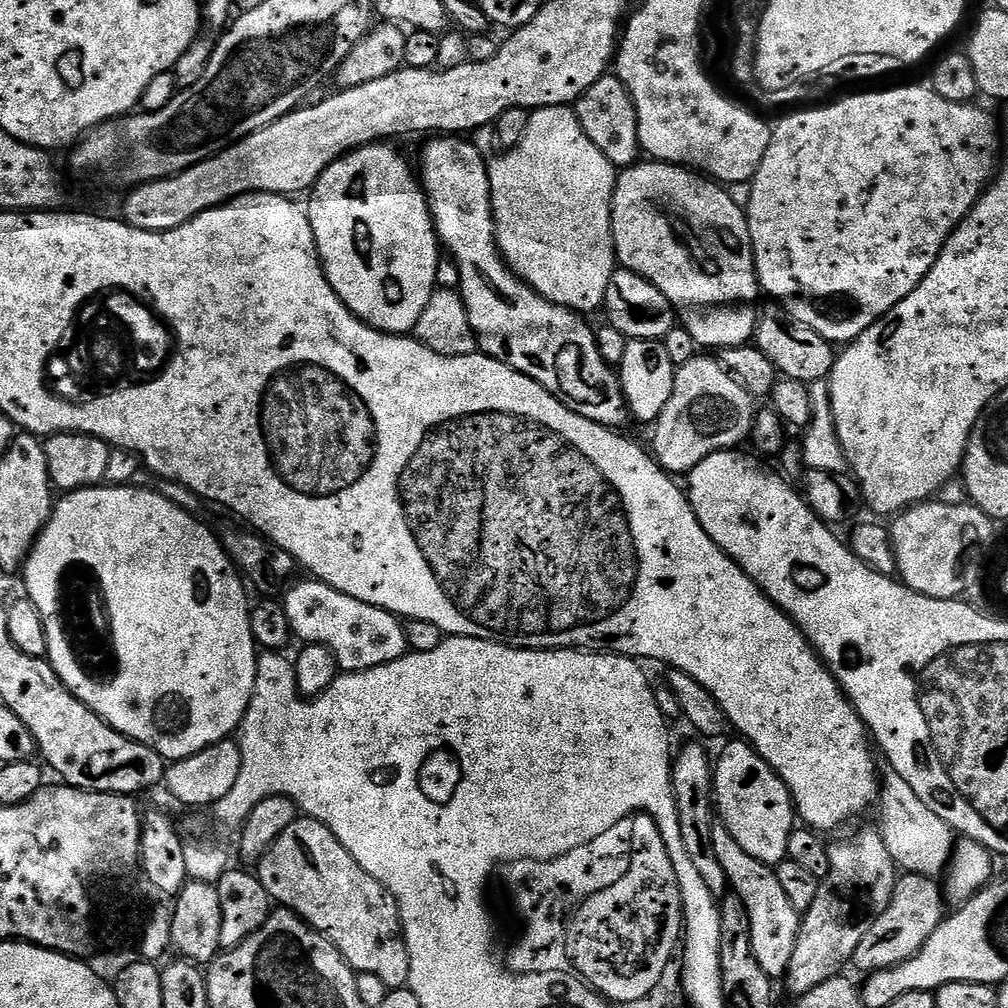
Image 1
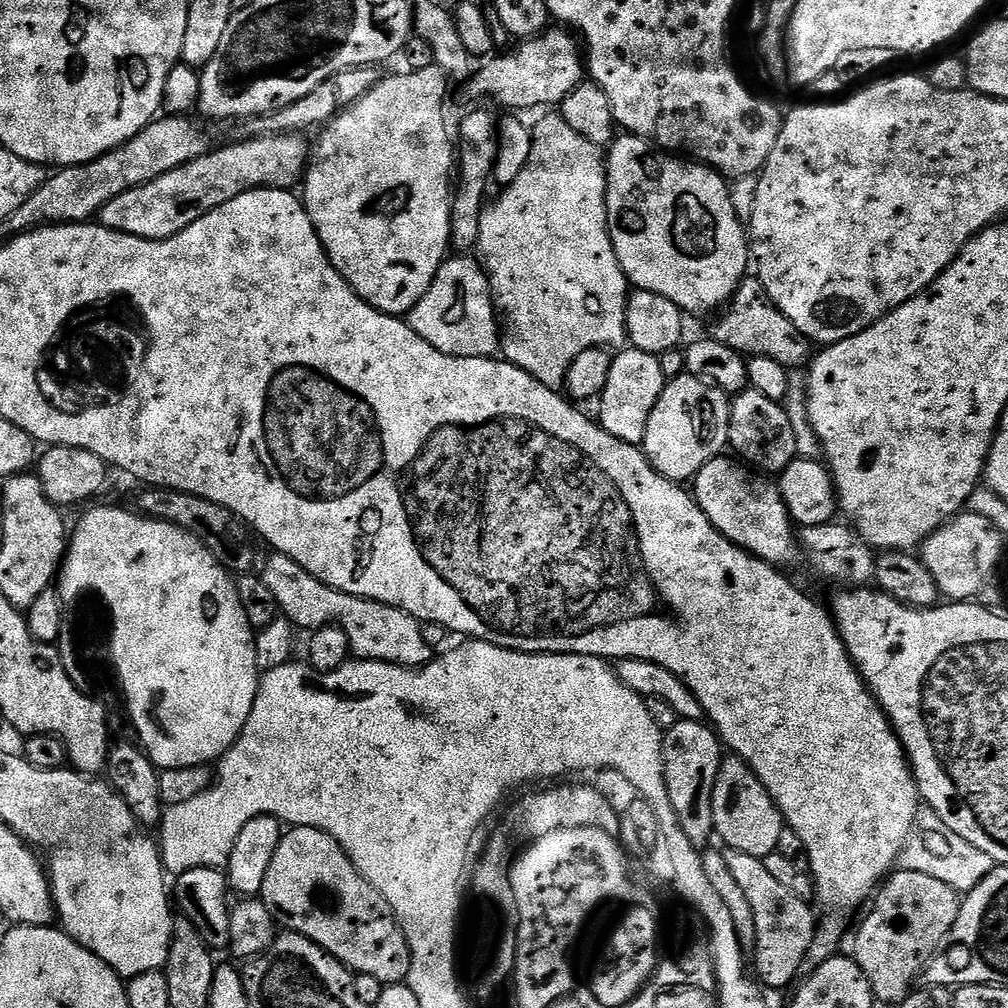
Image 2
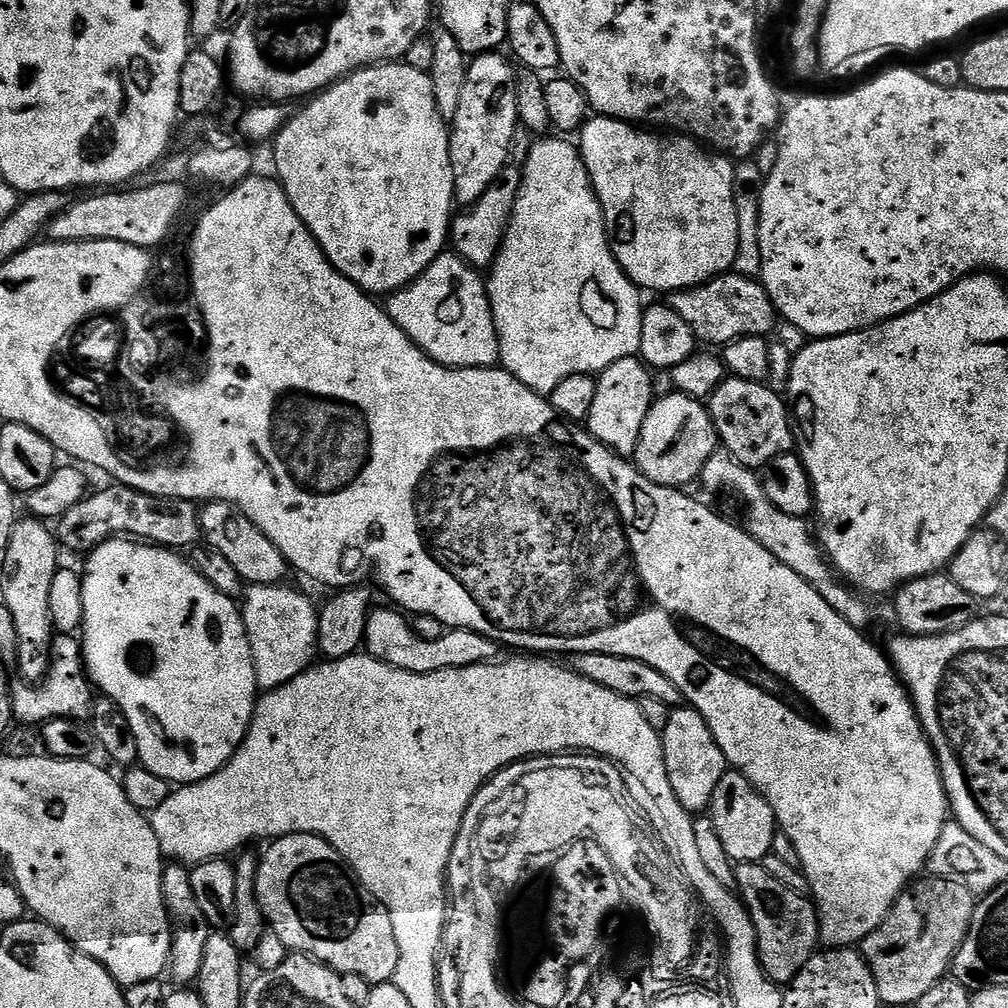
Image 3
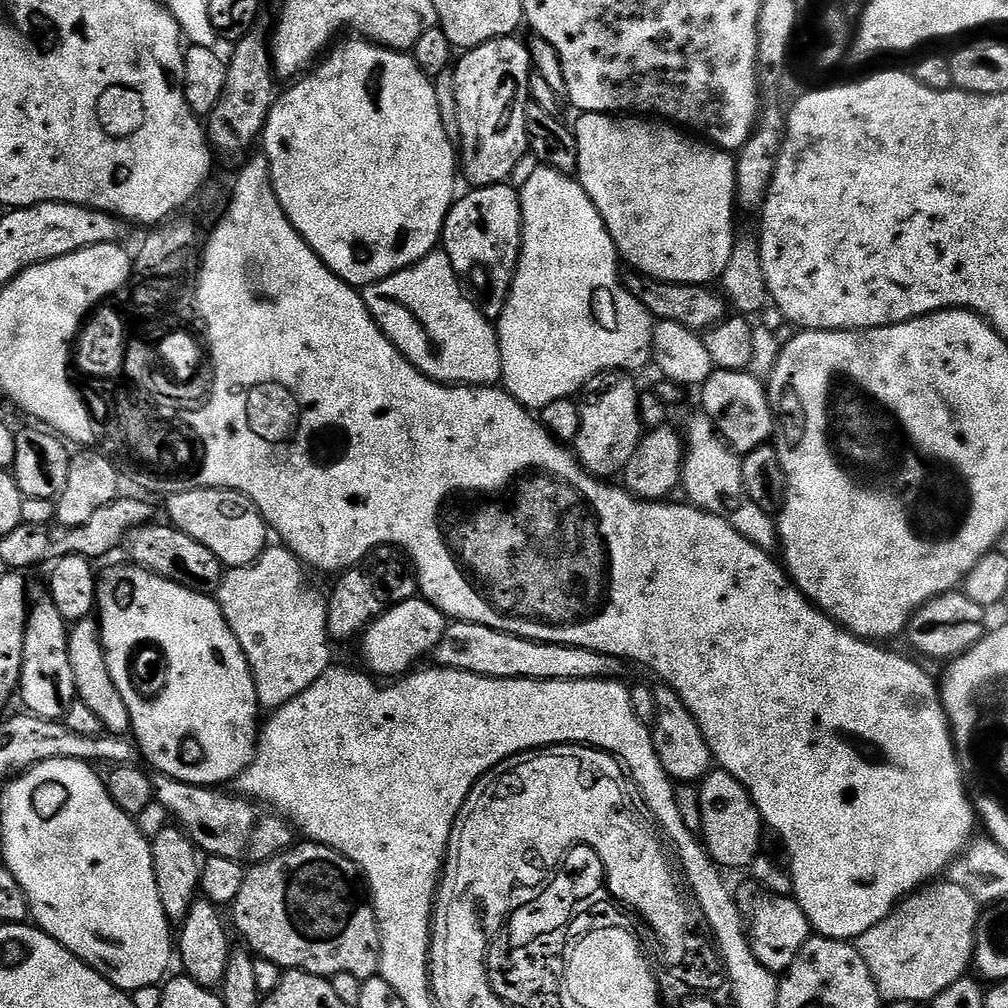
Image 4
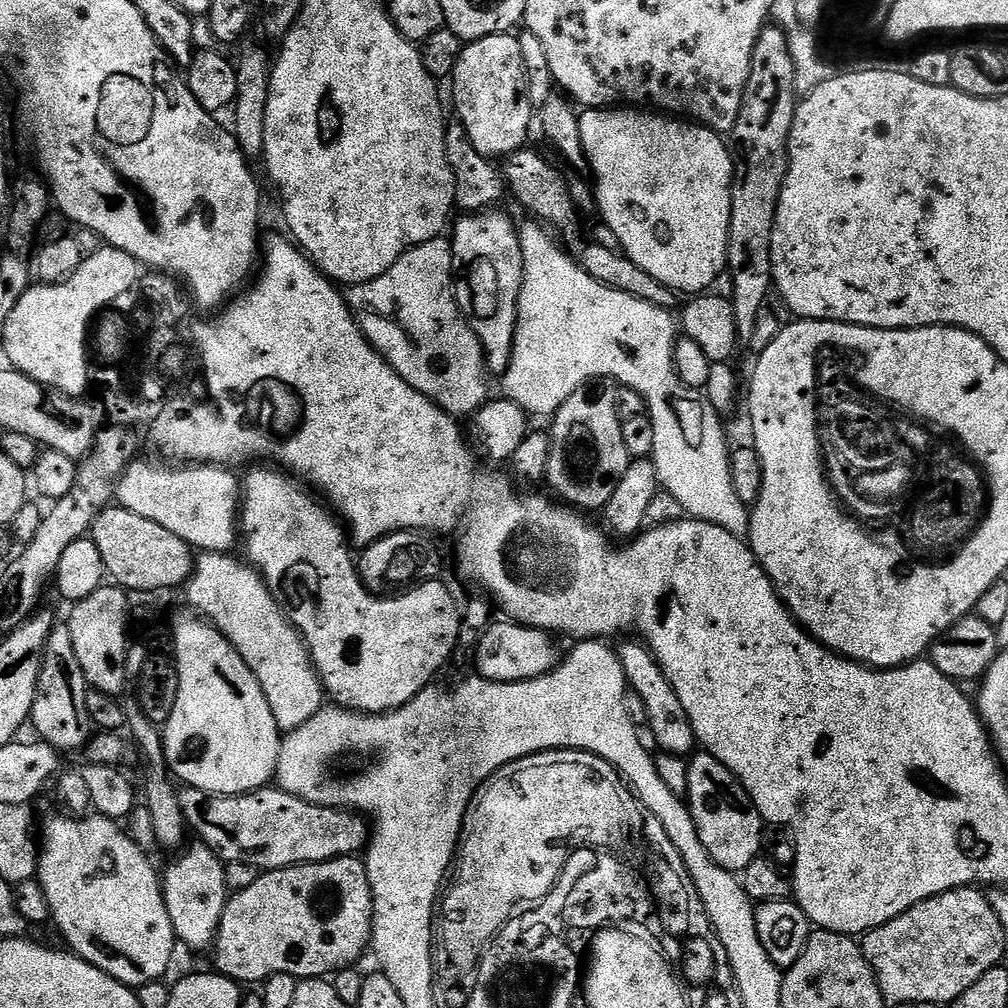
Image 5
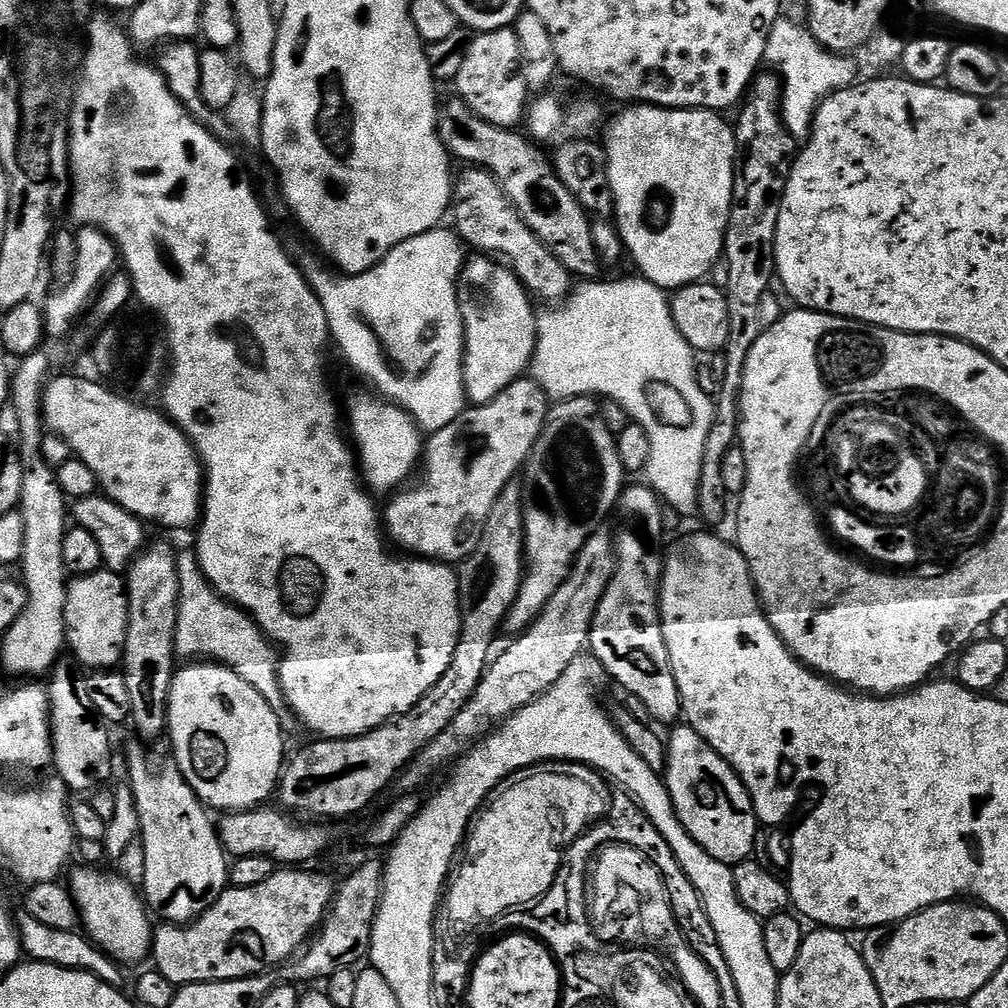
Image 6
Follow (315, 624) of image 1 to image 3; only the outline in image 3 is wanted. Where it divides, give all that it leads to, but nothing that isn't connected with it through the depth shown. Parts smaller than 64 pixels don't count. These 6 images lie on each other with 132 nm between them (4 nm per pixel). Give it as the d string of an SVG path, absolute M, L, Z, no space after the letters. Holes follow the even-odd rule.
M208 502L199 509L200 534L203 543L213 548L238 574L249 584L279 584L287 581L290 573L290 565L284 555L262 534L254 522L250 522L240 513L235 504L222 504L219 502ZM392 606L387 607L380 609L377 607L375 610L369 611L363 642L367 655L374 657L375 660L381 660L386 666L414 674L430 674L438 670L465 668L475 664L491 664L497 659L498 645L495 640L465 628L445 630L442 638L427 640L416 633L415 627L403 611Z

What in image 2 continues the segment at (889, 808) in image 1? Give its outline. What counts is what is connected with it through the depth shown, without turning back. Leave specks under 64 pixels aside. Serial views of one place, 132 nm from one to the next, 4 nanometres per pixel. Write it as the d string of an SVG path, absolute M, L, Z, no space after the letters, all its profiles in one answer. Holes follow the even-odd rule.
M922 810L916 815L916 829L900 851L898 864L906 872L930 874L930 878L946 882L946 886L961 894L972 892L994 867L990 854L982 854L982 850L970 846L970 842L958 838L958 834L954 834L954 830L950 830L950 826L930 810Z

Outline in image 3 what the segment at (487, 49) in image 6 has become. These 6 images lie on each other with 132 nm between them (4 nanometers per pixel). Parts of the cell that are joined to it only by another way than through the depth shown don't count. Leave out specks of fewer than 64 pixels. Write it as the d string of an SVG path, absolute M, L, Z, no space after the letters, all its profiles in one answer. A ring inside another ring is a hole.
M499 51L485 52L469 63L466 82L462 86L462 102L458 102L458 114L450 124L448 141L457 205L471 206L478 202L478 198L486 194L490 182L494 182L509 163L508 151L518 129L515 102L517 69L508 65L507 55L500 55Z

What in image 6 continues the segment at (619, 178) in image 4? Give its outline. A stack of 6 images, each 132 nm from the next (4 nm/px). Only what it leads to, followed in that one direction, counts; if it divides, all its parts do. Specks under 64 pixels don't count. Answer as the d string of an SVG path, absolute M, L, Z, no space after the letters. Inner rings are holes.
M632 104L625 112L620 112L603 129L604 140L602 147L606 157L606 171L608 174L608 185L612 191L612 208L616 212L614 225L627 255L632 255L634 263L640 267L639 275L649 280L659 288L675 290L684 288L687 284L701 283L714 268L717 267L724 250L724 235L728 229L728 219L732 209L732 191L734 190L734 178L736 177L736 134L731 123L728 124L719 112L710 112L706 108L656 108L652 104Z

